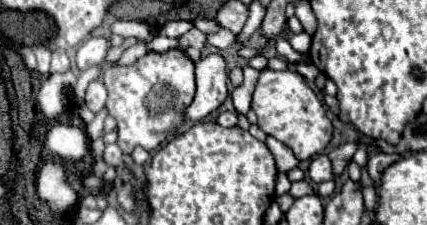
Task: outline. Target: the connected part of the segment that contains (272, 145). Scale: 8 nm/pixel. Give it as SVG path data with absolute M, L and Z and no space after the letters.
M267 137L267 147L269 147L269 151L273 153L273 157L275 157L275 165L277 165L277 171L281 171L281 173L287 173L287 171L291 171L291 169L295 169L297 167L297 157L293 155L293 151L287 147L287 145L283 145L281 141L277 141L275 137Z

